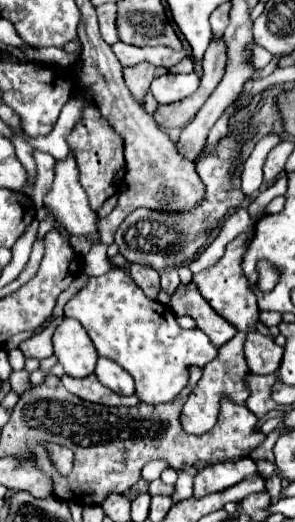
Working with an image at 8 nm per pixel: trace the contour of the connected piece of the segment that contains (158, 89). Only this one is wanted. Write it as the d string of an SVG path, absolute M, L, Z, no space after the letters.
M166 73L153 80L150 92L158 103L174 103L192 95L198 89L198 81L200 81L198 73L188 73L188 75Z

